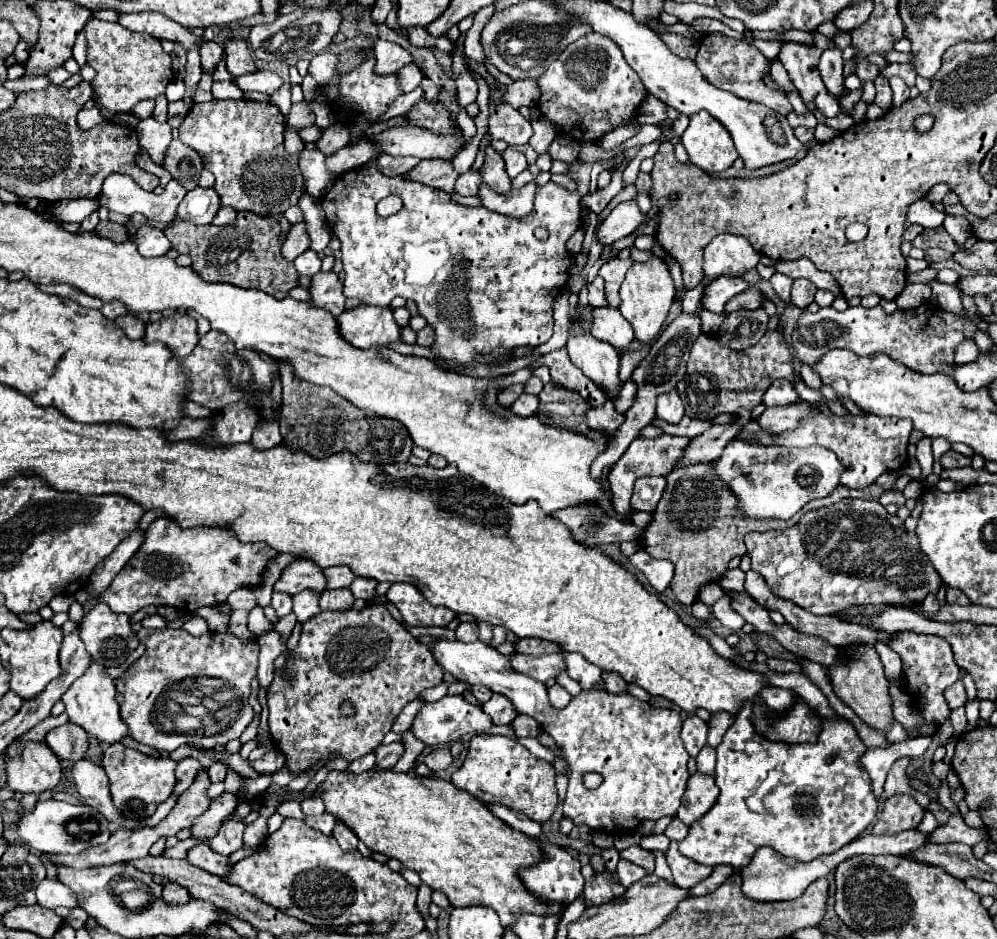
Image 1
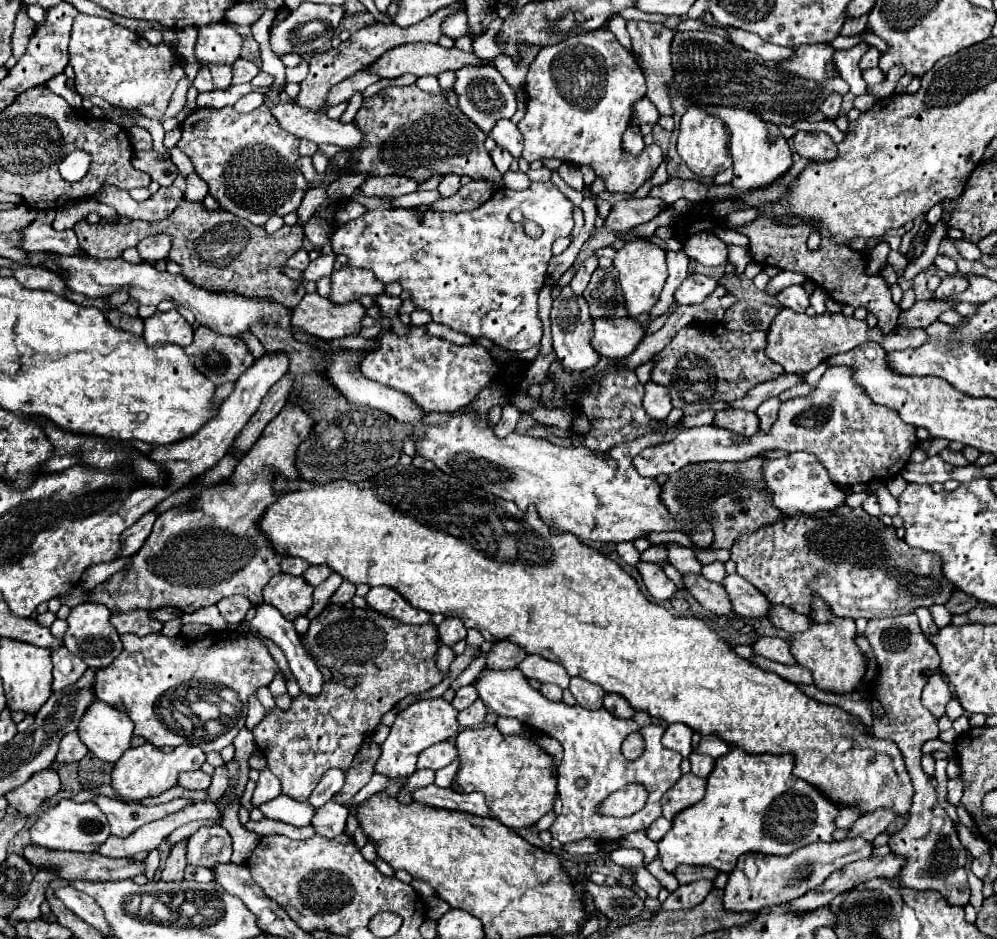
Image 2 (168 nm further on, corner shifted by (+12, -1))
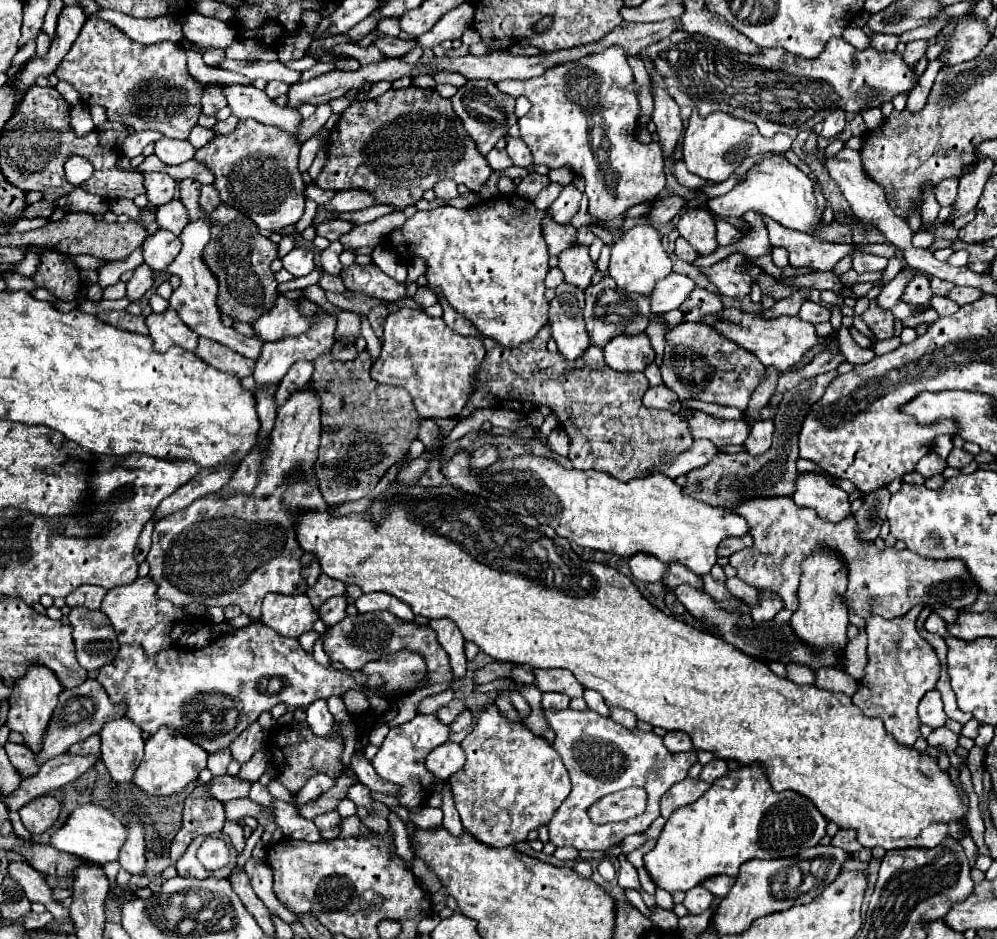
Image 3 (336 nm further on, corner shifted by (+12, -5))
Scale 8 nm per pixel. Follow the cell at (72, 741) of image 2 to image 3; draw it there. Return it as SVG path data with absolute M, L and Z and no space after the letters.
M91 735L89 739L83 739L81 743L75 743L73 747L69 747L71 755L91 755L91 753L99 753L101 749L101 737L99 735Z

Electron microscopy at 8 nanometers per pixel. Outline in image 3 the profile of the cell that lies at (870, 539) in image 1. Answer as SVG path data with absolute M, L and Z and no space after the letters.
M777 497L777 499L747 499L745 503L737 503L737 507L733 507L733 511L737 515L741 515L749 527L751 527L751 535L755 539L753 547L745 549L745 551L737 551L729 557L729 565L737 569L737 577L743 579L745 583L749 583L751 587L759 587L759 589L773 589L775 593L781 595L785 609L789 611L797 611L799 599L797 599L797 587L799 587L799 575L801 575L801 561L811 555L811 551L817 545L825 545L825 547L833 547L839 555L845 557L847 567L849 567L849 589L843 595L845 605L853 607L857 615L867 617L869 613L877 613L885 619L893 619L893 617L901 617L905 615L909 609L913 609L915 605L947 605L953 609L963 609L969 607L977 601L977 595L981 593L981 589L977 587L977 583L973 583L973 577L969 575L969 569L959 561L959 559L947 559L947 561L933 561L933 559L925 559L909 549L897 551L897 549L885 549L879 551L875 545L869 543L861 543L855 535L855 519L847 517L841 523L829 523L827 519L821 519L817 515L817 511L807 509L807 507L797 507L793 503L791 497Z

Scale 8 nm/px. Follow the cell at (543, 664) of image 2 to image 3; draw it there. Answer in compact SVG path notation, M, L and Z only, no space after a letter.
M537 669L533 673L535 673L535 685L541 691L565 693L571 699L573 697L583 697L585 687L581 687L581 683L573 677L571 671L565 671L565 669Z

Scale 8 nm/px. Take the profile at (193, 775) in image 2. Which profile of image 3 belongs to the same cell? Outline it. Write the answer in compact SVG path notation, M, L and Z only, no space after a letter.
M229 775L213 777L213 779L207 783L209 791L211 791L213 795L217 795L219 801L231 801L231 799L247 797L251 785L253 785L253 783L243 781L243 779L239 779L239 777L229 777Z

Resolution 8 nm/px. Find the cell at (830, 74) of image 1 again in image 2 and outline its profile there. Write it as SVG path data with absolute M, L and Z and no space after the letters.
M831 93L831 95L821 103L819 109L821 109L829 119L833 119L833 117L839 113L839 109L841 109L841 95Z

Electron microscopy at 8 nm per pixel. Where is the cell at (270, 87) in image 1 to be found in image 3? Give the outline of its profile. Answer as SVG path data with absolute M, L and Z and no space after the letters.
M269 81L267 89L265 89L265 93L269 95L269 99L275 99L277 95L283 95L287 91L289 91L289 85L287 83L279 83L279 81Z

